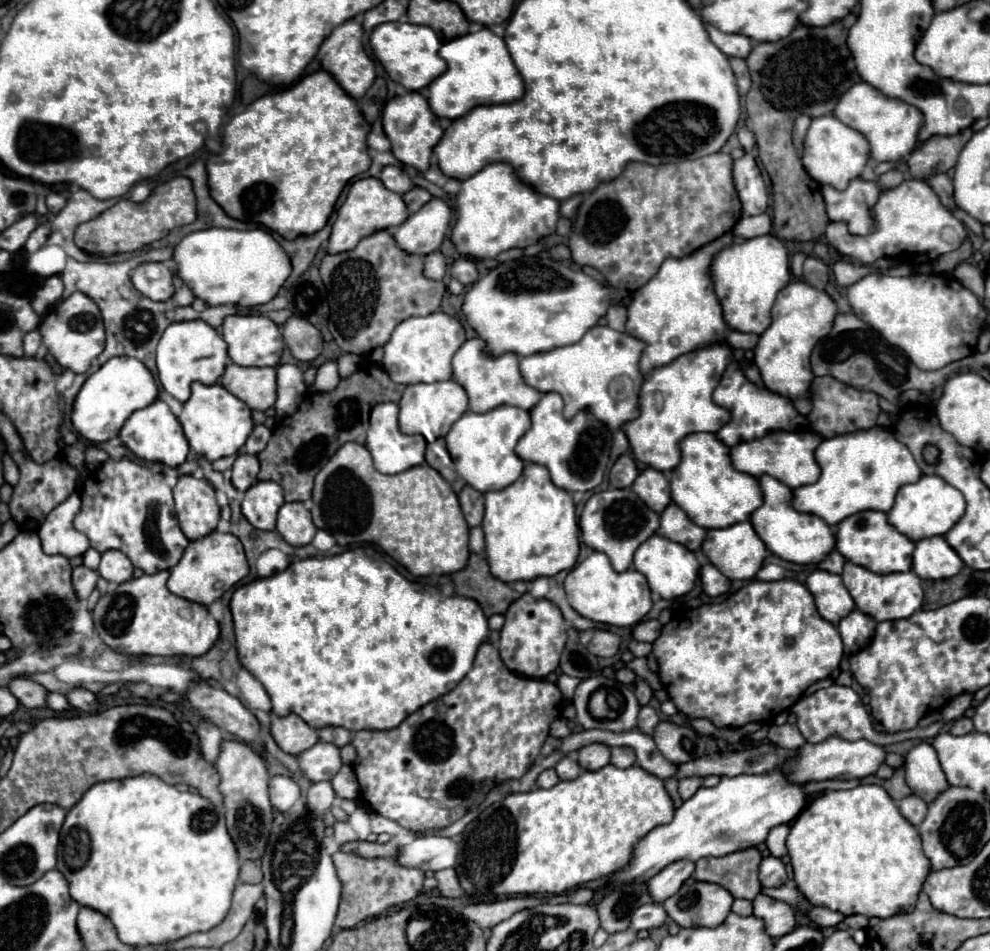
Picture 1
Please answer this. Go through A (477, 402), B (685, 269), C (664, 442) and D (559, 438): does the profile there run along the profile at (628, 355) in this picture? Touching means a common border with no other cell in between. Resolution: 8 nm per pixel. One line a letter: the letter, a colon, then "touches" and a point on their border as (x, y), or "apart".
A: touches (524, 380)
B: touches (641, 351)
C: touches (638, 405)
D: touches (578, 411)

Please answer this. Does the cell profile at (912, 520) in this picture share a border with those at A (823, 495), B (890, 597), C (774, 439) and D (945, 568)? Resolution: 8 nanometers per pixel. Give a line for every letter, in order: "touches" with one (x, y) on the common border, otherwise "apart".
A: touches (901, 487)
B: apart
C: apart
D: touches (929, 536)

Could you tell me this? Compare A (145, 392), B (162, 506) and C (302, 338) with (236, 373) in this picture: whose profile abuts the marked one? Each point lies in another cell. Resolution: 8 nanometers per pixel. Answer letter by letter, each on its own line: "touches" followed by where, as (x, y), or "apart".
A: apart
B: apart
C: apart

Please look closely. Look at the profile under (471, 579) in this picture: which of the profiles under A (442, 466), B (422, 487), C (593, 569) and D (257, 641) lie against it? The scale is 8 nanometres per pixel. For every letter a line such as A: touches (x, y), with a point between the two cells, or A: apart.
A: apart
B: touches (462, 567)
C: apart
D: touches (473, 599)

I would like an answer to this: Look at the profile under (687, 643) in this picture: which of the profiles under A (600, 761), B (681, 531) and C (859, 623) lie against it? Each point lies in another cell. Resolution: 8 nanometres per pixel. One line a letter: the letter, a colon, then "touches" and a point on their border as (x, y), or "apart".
A: apart
B: apart
C: touches (841, 638)

